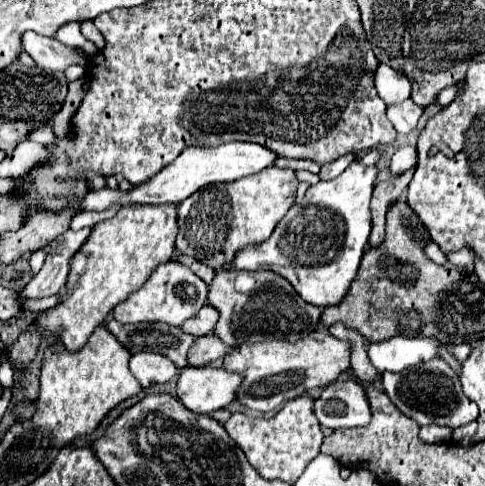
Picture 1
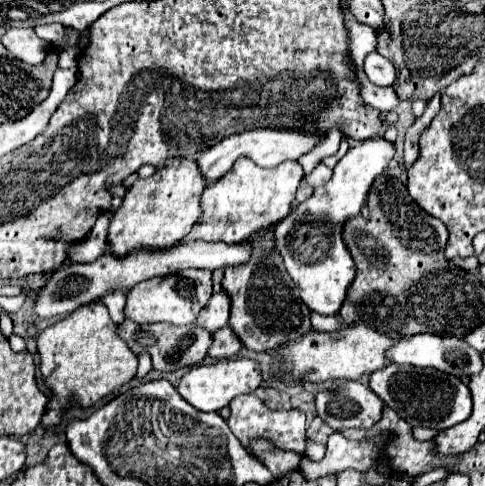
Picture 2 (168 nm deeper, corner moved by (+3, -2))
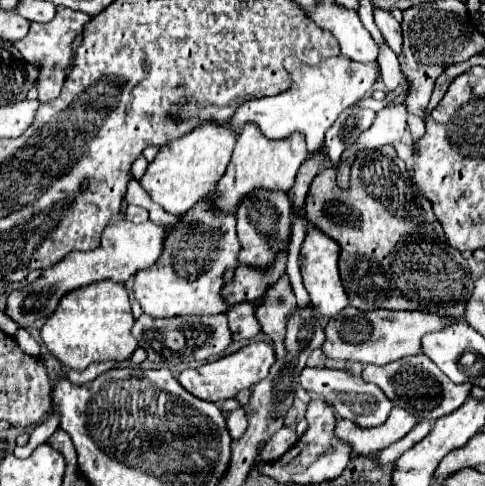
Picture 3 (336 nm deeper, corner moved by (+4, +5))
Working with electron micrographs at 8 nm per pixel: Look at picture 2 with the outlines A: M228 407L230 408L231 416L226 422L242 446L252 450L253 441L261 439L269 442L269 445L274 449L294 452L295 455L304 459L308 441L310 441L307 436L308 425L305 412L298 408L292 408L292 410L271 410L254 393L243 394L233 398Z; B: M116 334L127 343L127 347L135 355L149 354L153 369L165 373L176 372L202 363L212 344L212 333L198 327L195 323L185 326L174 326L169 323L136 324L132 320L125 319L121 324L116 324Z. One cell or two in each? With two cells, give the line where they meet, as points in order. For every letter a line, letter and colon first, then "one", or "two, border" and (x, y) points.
A: one
B: one

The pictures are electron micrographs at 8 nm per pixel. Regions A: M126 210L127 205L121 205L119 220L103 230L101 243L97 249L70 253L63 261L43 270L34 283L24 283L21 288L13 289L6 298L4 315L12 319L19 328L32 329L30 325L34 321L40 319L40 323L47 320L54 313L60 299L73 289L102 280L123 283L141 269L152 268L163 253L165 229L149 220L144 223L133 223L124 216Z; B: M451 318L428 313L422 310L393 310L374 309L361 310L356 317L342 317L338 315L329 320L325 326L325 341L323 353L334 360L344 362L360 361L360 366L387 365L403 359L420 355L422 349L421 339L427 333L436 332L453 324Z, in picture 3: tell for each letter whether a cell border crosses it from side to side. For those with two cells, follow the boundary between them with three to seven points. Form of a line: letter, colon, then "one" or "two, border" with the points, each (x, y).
A: one
B: one

